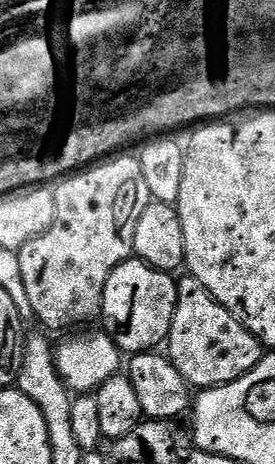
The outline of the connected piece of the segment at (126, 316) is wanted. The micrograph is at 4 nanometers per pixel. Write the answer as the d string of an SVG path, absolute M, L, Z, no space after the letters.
M130 259L115 267L103 291L101 317L108 334L122 354L147 353L166 344L177 306L177 281L172 276Z

